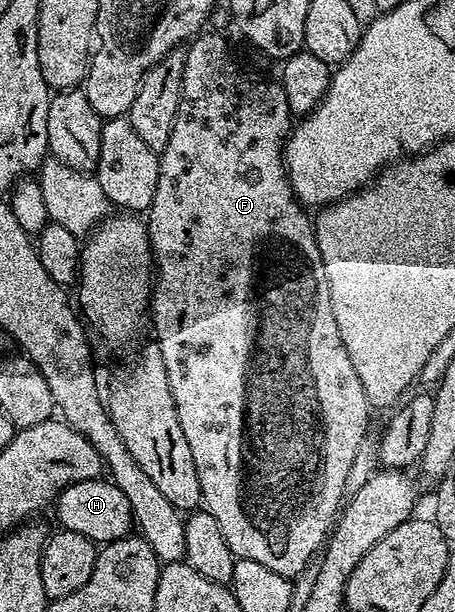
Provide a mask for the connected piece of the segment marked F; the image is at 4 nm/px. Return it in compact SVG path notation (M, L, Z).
M218 31L199 32L185 50L182 98L168 147L164 147L158 159L160 179L148 210L150 252L156 270L156 280L148 302L148 317L154 320L153 340L160 347L160 355L164 355L164 371L168 371L168 387L172 387L180 431L184 431L184 439L188 439L188 447L192 451L192 463L196 463L205 512L216 519L235 558L243 557L252 559L252 563L264 563L264 567L272 567L276 575L293 579L298 572L304 571L305 564L325 546L338 520L344 504L344 483L348 471L351 470L360 441L372 425L372 406L364 395L364 383L360 383L356 367L352 367L352 359L348 359L344 339L340 339L336 315L332 315L330 288L314 238L311 214L306 214L309 212L295 197L286 174L284 150L292 128L288 99L277 80L257 81L249 77L234 62L230 45L222 37L225 36Z

